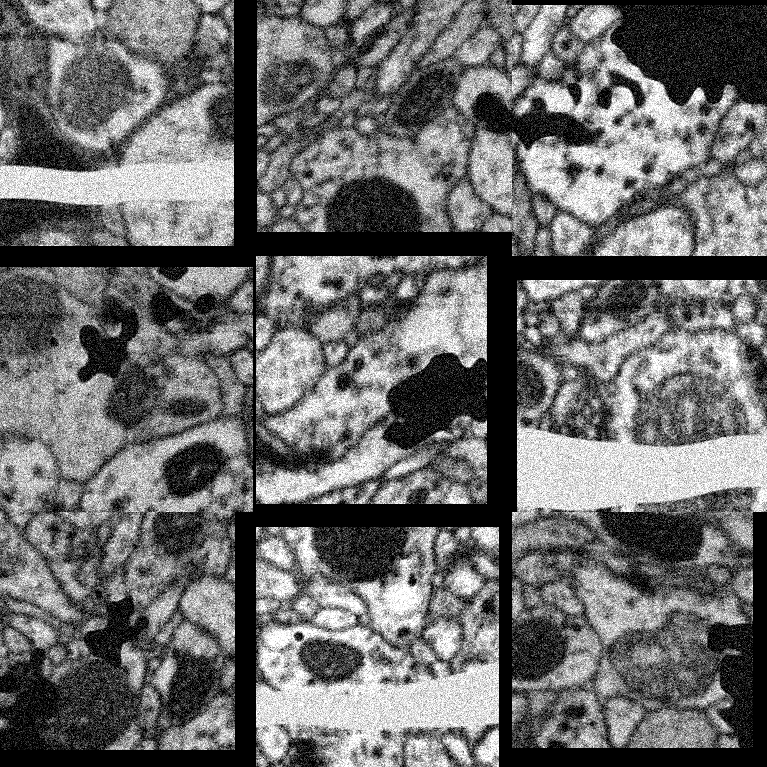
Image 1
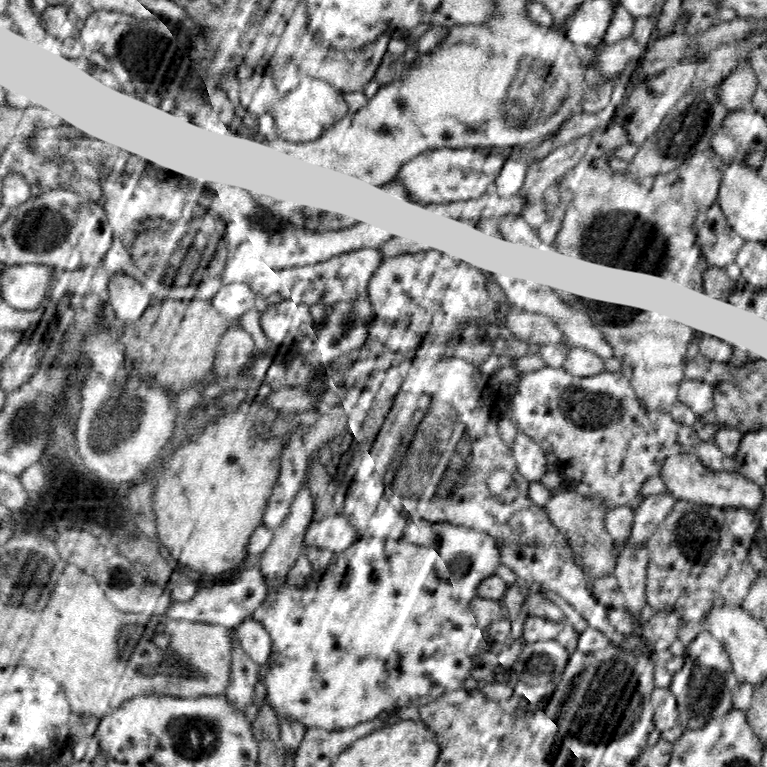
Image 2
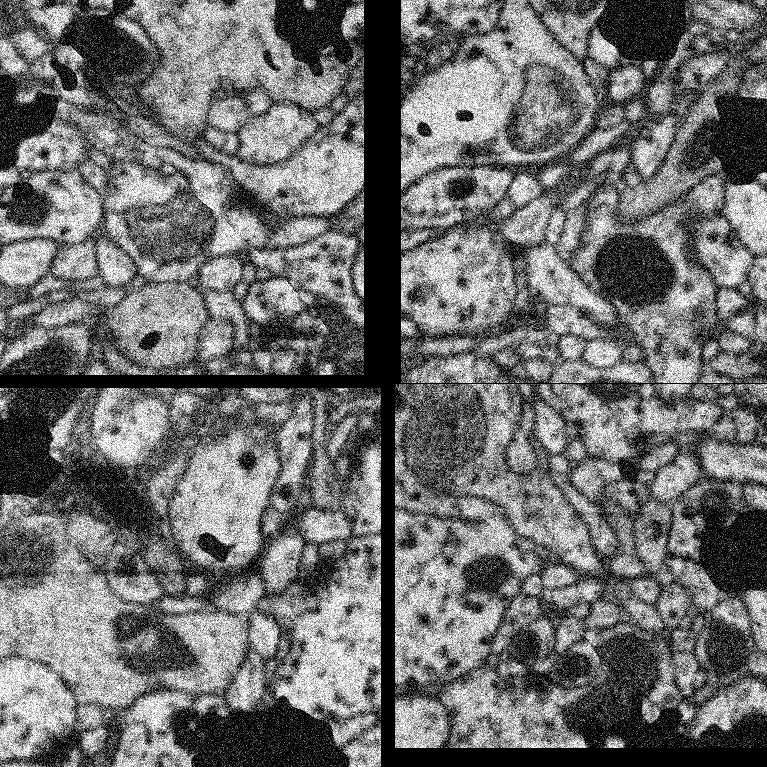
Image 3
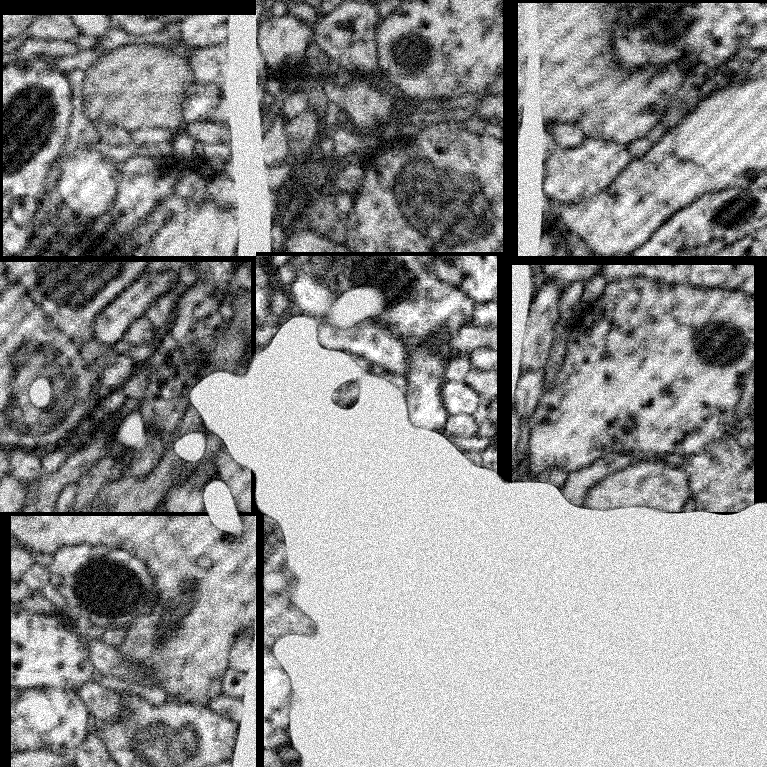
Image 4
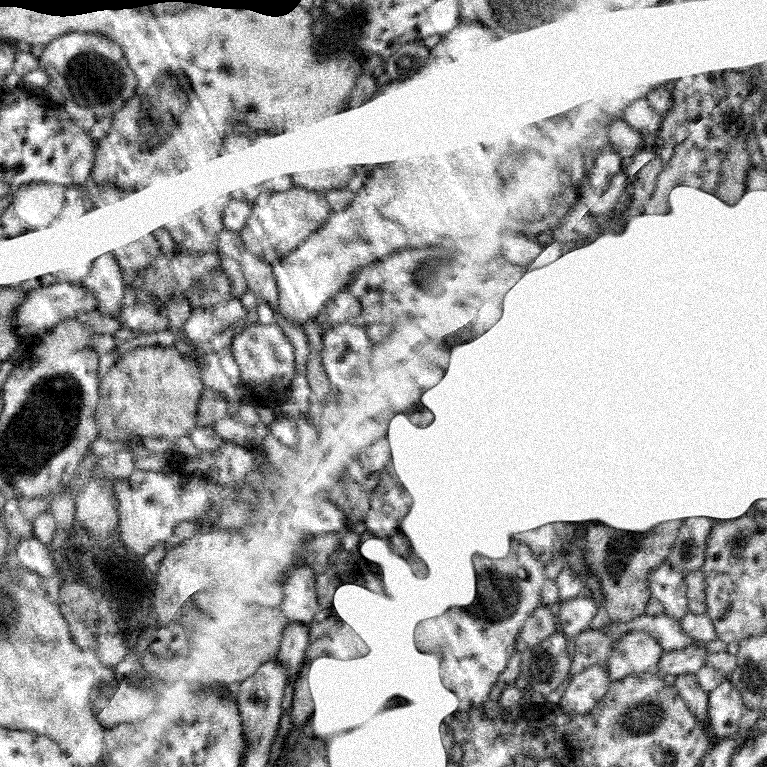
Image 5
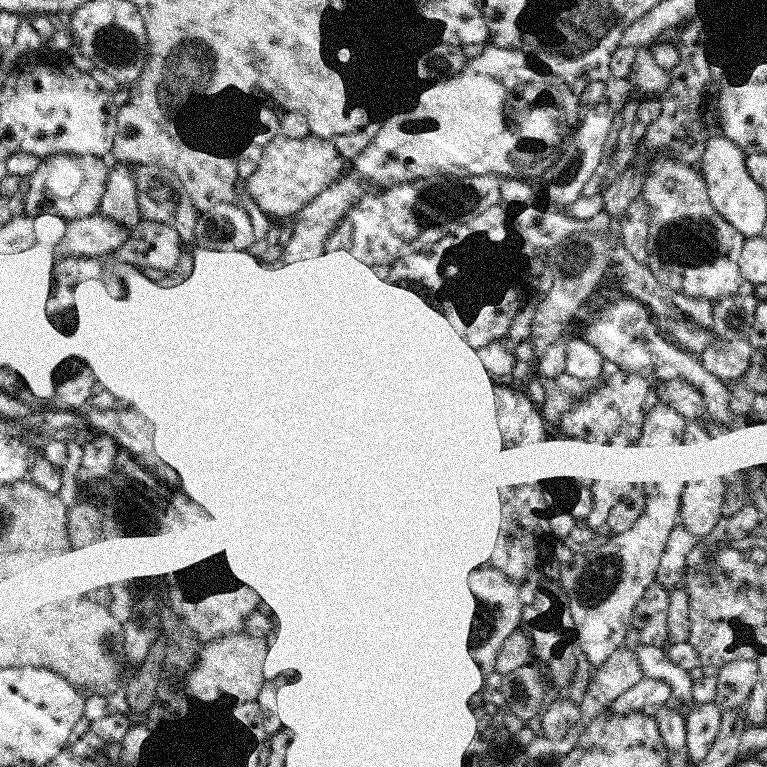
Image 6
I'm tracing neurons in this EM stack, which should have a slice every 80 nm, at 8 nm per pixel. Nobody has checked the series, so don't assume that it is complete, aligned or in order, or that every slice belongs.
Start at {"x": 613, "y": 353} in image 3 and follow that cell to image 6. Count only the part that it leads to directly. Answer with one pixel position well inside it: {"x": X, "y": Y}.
{"x": 583, "y": 360}

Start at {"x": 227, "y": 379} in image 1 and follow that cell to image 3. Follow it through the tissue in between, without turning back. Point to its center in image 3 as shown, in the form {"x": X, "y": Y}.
{"x": 249, "y": 688}

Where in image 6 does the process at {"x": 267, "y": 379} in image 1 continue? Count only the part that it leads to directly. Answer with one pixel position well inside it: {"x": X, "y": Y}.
{"x": 294, "y": 171}

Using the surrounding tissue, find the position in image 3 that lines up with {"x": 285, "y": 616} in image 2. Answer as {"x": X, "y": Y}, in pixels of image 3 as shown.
{"x": 291, "y": 602}

